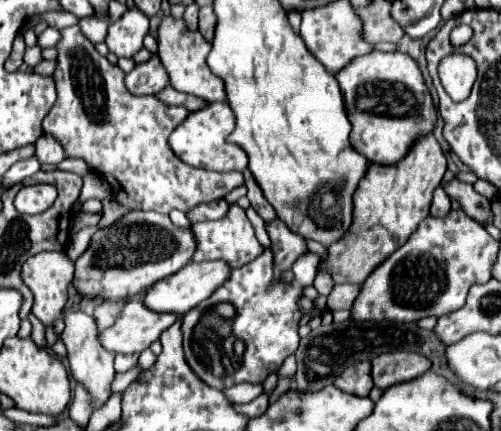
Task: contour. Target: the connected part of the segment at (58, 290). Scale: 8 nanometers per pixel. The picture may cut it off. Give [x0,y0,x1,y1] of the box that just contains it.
[22,252,74,326]

